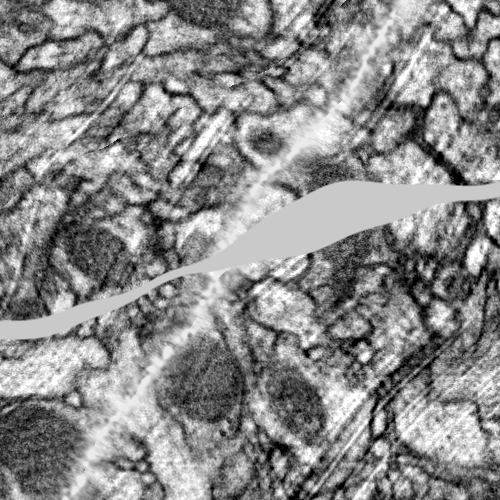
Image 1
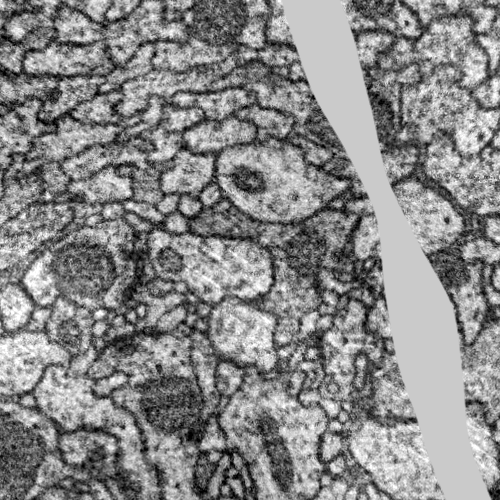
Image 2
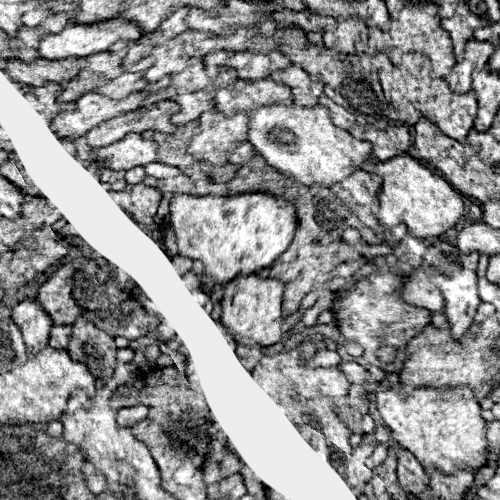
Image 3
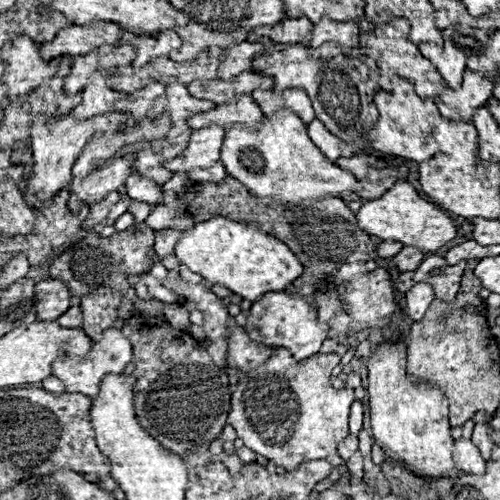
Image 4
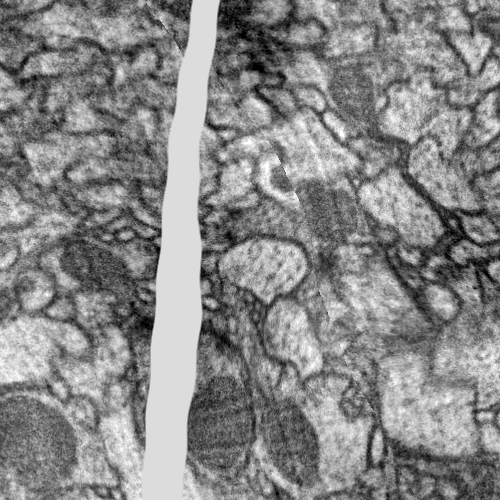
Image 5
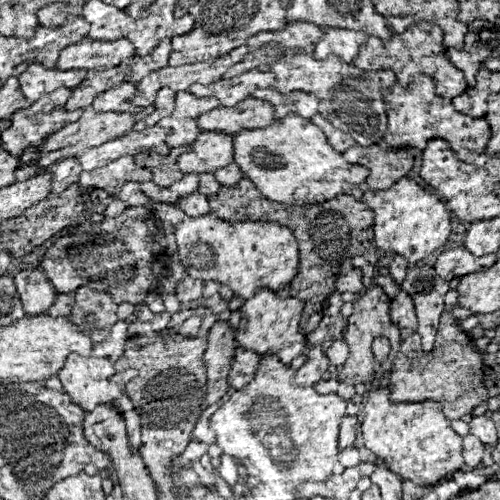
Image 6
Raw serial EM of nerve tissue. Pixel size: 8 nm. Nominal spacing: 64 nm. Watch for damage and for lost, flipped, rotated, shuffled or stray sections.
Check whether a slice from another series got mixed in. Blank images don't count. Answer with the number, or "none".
none

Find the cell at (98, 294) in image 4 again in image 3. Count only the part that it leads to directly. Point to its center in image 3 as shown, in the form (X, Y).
(96, 351)

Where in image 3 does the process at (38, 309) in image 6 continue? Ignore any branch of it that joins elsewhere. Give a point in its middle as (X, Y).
(36, 326)

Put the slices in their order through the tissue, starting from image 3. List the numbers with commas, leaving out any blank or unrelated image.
3, 2, 6, 1, 5, 4

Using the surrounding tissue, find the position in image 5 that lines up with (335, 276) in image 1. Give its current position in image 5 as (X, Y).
(320, 255)

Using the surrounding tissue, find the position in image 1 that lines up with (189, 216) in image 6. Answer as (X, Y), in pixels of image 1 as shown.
(188, 212)

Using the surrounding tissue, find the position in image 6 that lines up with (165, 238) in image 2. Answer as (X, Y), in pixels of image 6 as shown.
(193, 228)

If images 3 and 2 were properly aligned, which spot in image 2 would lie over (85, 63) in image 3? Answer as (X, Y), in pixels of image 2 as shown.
(67, 86)

